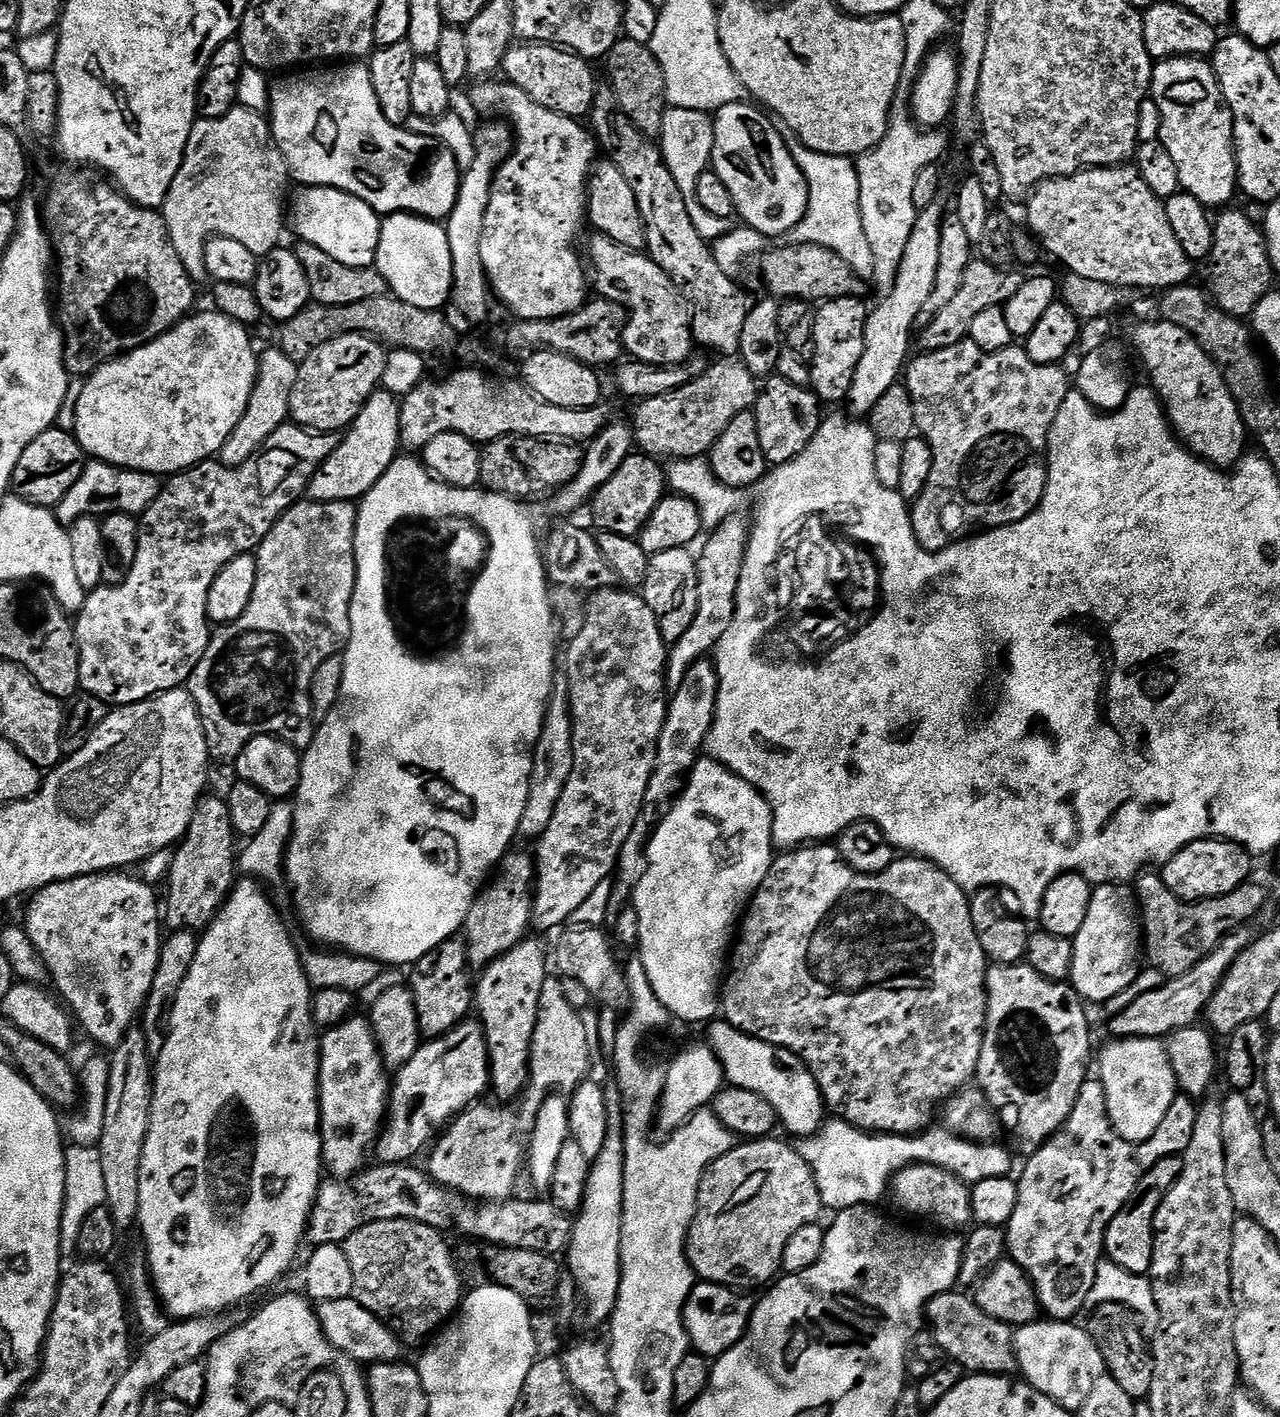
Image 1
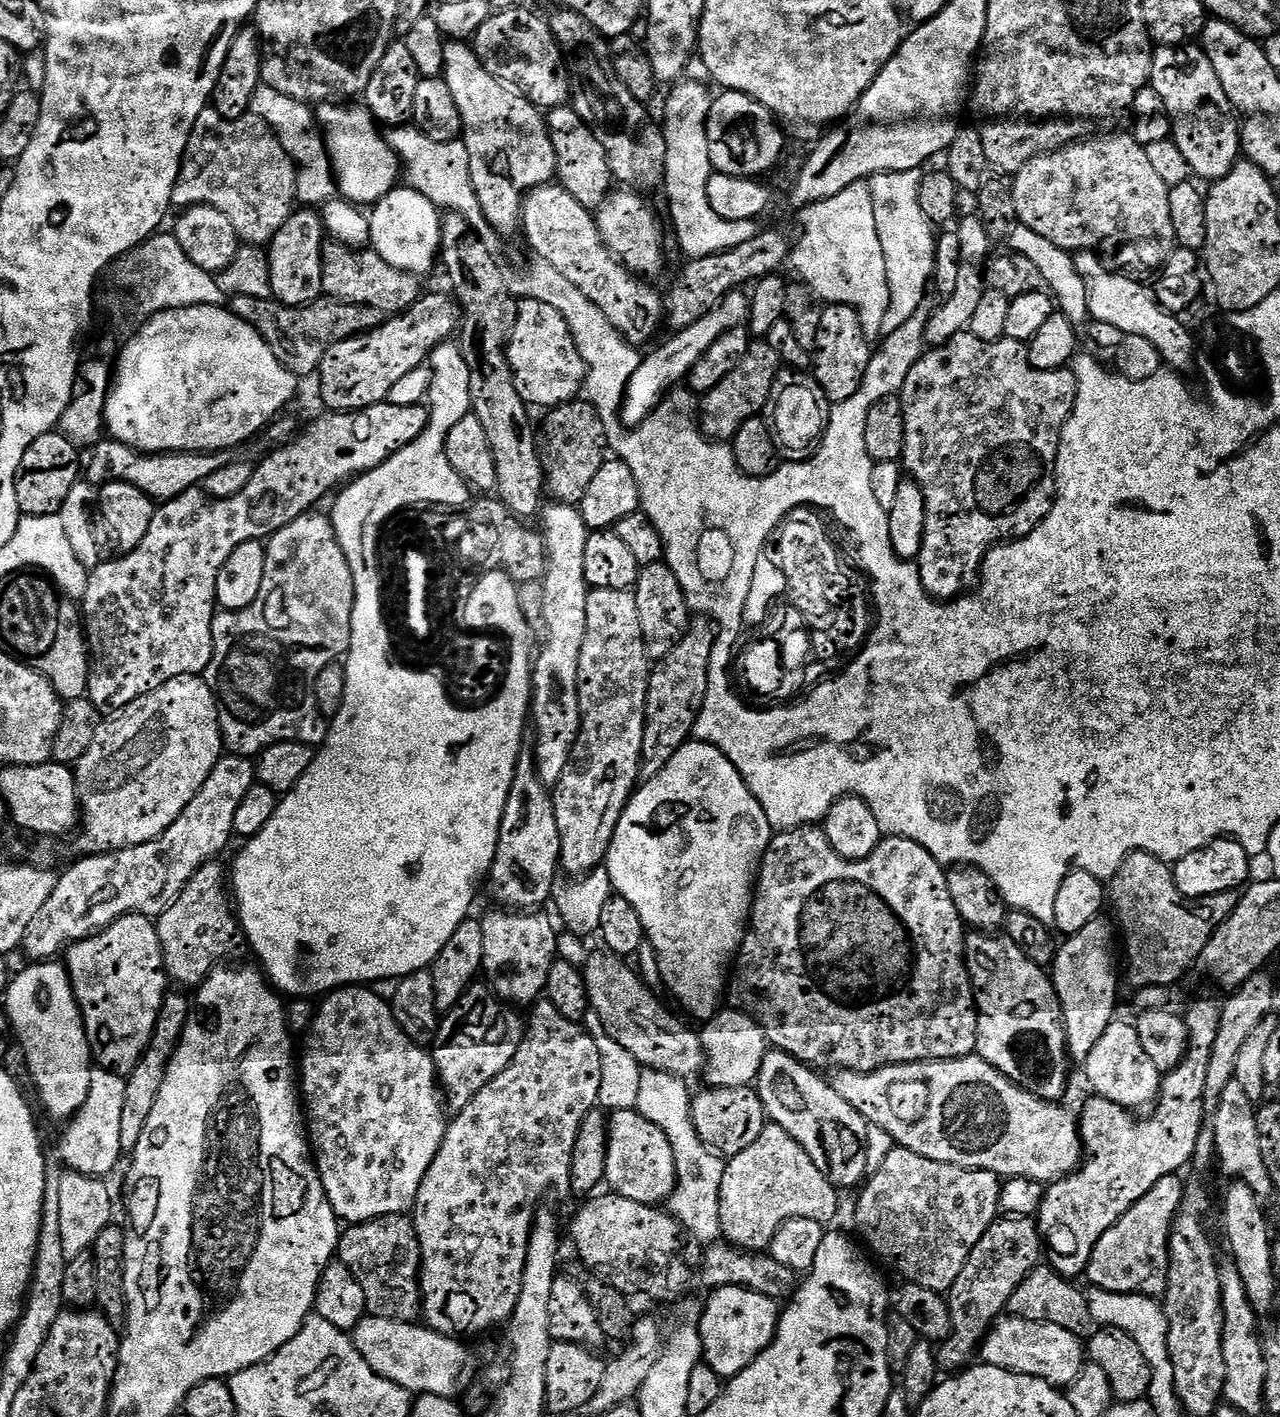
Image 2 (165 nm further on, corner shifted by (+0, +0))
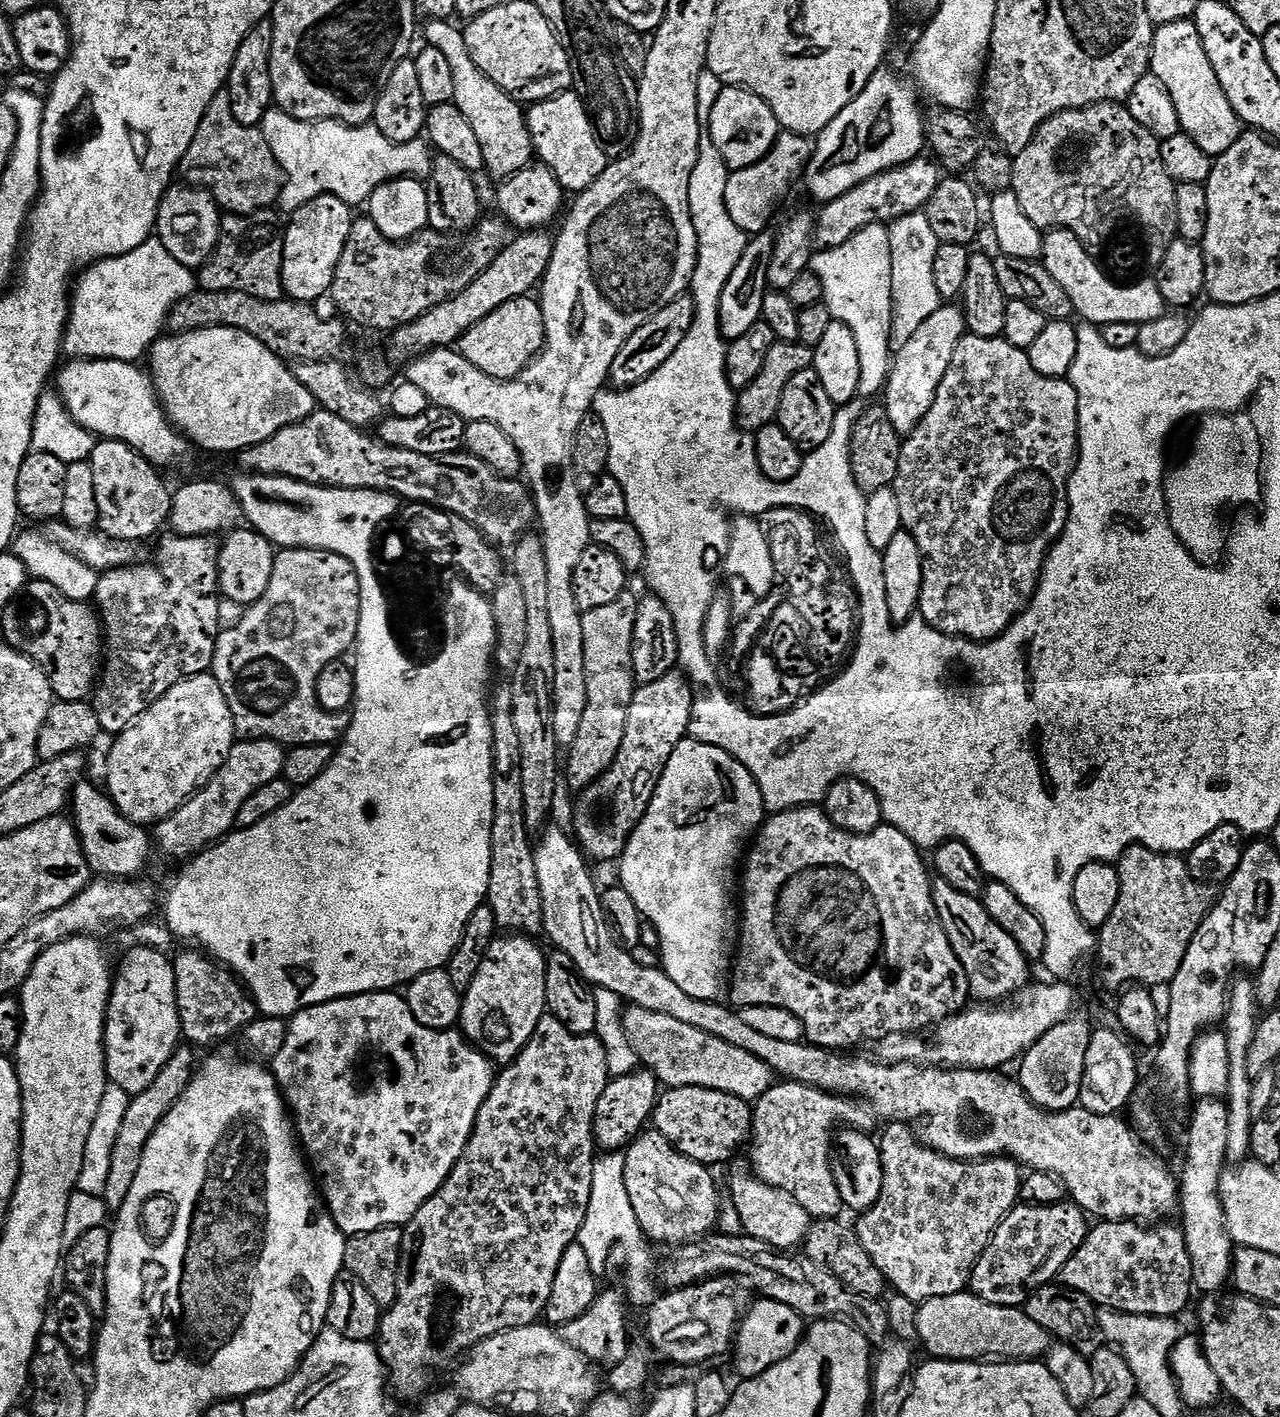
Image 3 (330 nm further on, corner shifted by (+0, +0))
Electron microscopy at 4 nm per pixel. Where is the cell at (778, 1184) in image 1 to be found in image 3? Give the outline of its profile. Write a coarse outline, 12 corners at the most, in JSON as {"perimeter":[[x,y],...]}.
{"perimeter":[[773,1083],[754,1101],[751,1167],[817,1220],[843,1096]]}

